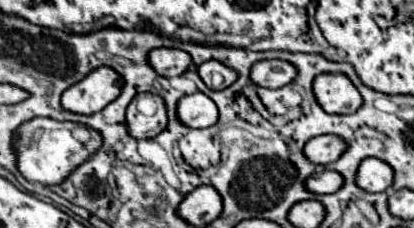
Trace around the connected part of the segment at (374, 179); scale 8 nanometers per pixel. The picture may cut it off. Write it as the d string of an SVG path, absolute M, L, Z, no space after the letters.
M378 158L362 160L356 172L356 184L370 194L386 192L390 188L392 178L394 178L394 172L390 170L390 166L386 166L386 162Z

